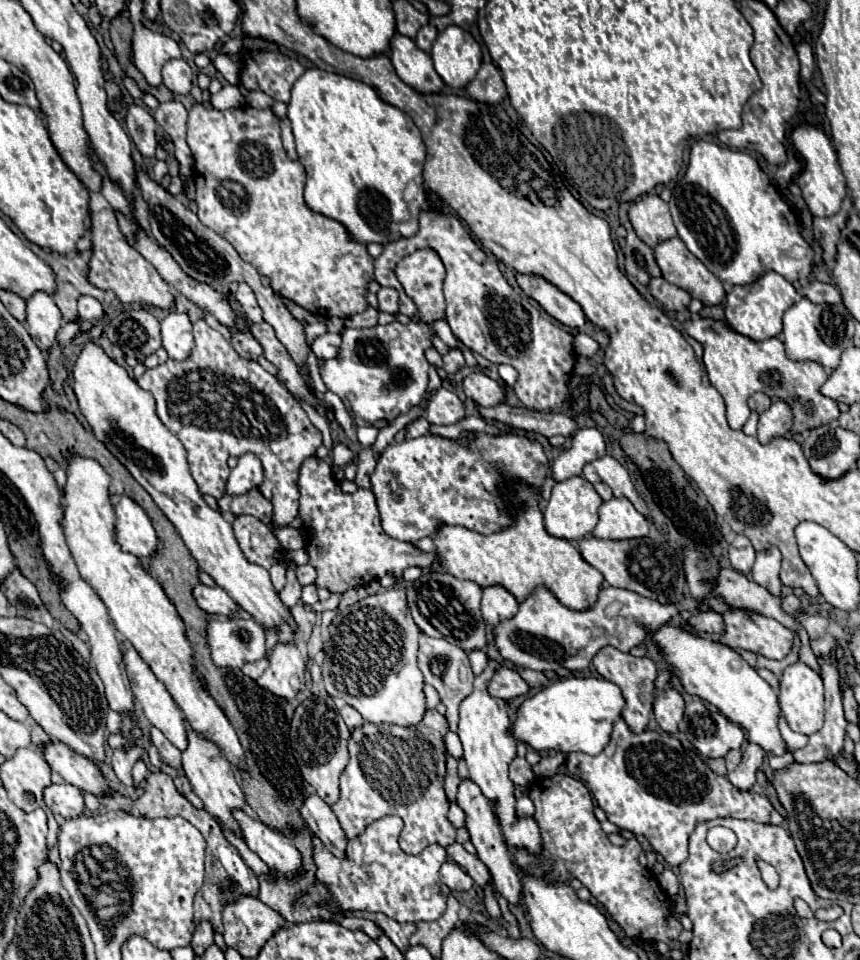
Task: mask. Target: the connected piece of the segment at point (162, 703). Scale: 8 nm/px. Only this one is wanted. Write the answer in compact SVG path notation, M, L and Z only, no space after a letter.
M122 642L120 644L120 650L124 654L124 664L126 664L126 670L128 670L128 678L132 682L132 692L134 692L134 698L136 702L142 706L142 712L144 716L148 718L148 722L158 728L180 752L184 752L188 748L188 736L186 736L186 720L184 720L184 714L180 712L180 708L176 708L172 696L168 694L168 690L164 688L164 684L160 684L156 680L156 676L152 674L152 670L148 668L148 664L140 658L140 654L134 650L134 646L130 642Z

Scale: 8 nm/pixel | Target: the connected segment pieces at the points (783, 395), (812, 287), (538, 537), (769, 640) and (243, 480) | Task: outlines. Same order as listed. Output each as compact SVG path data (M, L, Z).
M694 320L686 322L686 330L690 336L694 336L704 346L704 364L710 376L712 386L720 392L720 396L726 402L728 410L728 424L734 430L742 430L746 420L750 418L750 406L748 398L754 392L764 392L770 398L784 400L794 416L792 434L804 434L812 428L830 424L840 416L838 404L834 400L828 400L826 396L820 396L820 384L828 380L826 370L816 362L792 362L784 354L784 344L780 338L770 338L764 342L754 342L742 334L736 334L726 326L726 322L716 322L714 332L706 332L708 326L696 324Z
M810 282L804 288L804 296L814 302L814 304L840 304L842 296L838 292L838 288L834 288L832 284L824 284L824 282Z
M516 484L510 490L514 494L514 504L524 506L512 528L496 532L494 536L482 536L462 526L442 526L436 532L436 552L440 554L446 572L462 580L474 580L482 588L500 584L502 588L508 588L518 602L524 602L536 586L546 586L570 610L586 610L596 604L604 576L584 562L572 542L548 536L534 490L524 484Z
M734 608L722 616L726 622L726 632L716 638L720 644L732 650L750 650L770 660L782 660L790 654L794 632L778 620L768 620L766 616L748 614Z
M244 454L238 458L238 466L230 472L226 482L226 494L242 496L262 482L262 464L254 454Z

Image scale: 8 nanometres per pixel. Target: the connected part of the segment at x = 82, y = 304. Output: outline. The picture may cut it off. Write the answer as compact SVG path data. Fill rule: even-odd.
M80 296L78 298L78 316L82 320L98 320L104 316L102 304L92 296Z

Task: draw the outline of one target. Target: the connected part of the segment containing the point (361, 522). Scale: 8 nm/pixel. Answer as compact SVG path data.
M312 456L304 460L298 478L300 488L300 512L304 526L310 530L312 538L308 542L310 564L318 570L316 586L328 588L330 592L346 592L350 588L368 586L386 574L394 574L402 584L402 572L410 566L426 568L438 562L436 552L426 554L410 542L398 542L390 538L380 526L380 514L372 490L360 490L354 494L344 494L340 484L332 476L332 468Z

